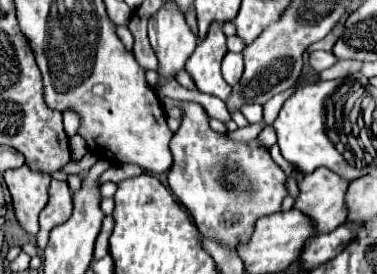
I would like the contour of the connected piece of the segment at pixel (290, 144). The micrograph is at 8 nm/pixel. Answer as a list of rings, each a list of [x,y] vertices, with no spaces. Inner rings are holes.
[[[327,80],[327,82],[315,82],[297,88],[291,98],[285,100],[277,122],[273,122],[273,128],[277,132],[277,144],[281,148],[281,154],[287,162],[295,166],[299,174],[311,174],[315,168],[325,166],[339,174],[345,180],[355,180],[361,176],[361,168],[345,160],[345,156],[335,148],[335,144],[327,138],[325,130],[325,100],[335,94],[343,86],[343,80]]]

